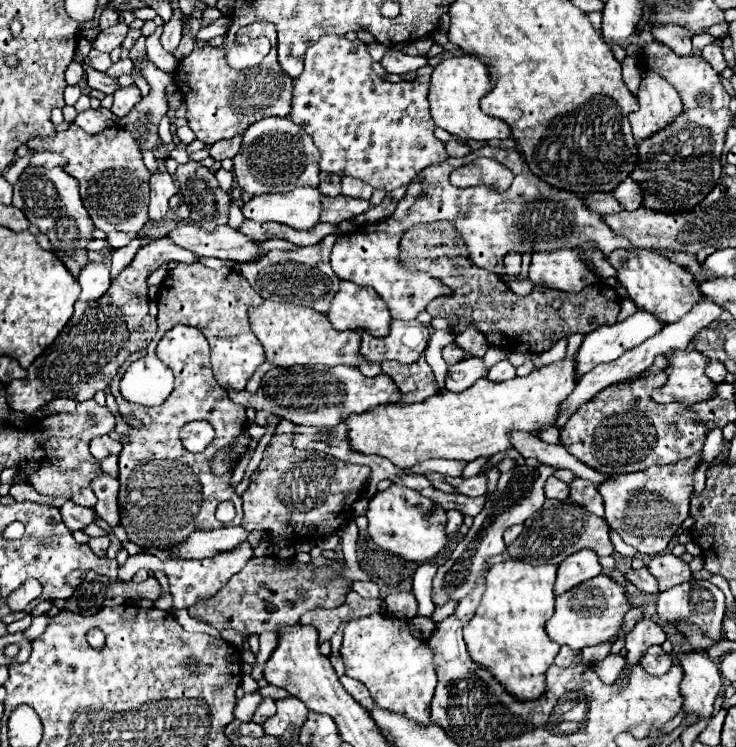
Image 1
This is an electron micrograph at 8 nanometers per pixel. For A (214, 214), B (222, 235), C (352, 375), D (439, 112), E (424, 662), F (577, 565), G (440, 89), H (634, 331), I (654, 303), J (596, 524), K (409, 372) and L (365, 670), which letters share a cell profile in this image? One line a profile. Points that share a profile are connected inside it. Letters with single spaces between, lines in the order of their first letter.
A
B
C
D G
E L
F
H
I
J
K

